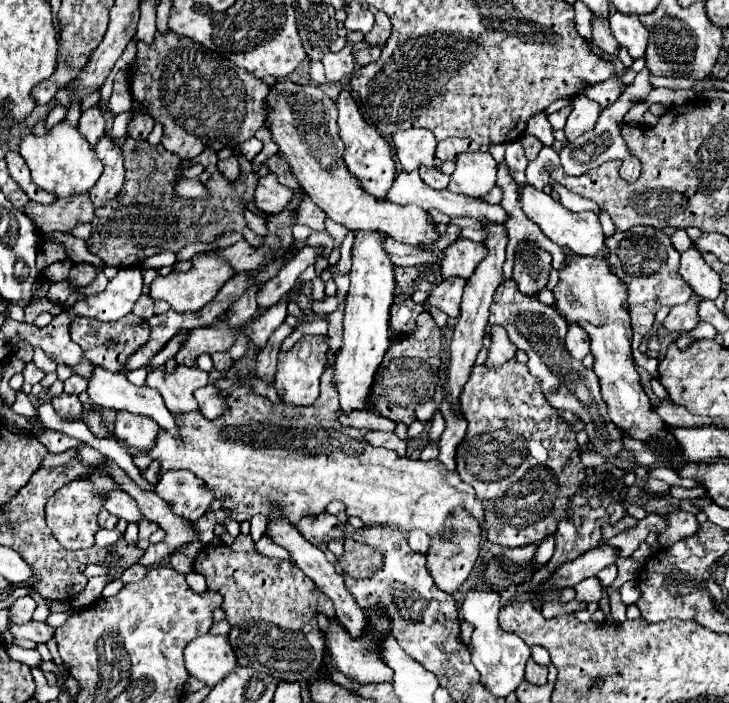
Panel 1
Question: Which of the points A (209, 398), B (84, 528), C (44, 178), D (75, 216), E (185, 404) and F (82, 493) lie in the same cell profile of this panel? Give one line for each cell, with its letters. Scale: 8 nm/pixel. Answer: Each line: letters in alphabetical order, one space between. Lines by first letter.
A
B F
C
D
E

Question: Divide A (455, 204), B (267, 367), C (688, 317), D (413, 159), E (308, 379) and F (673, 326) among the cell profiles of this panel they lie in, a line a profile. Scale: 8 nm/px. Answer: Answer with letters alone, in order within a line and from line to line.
A
B
C F
D
E

